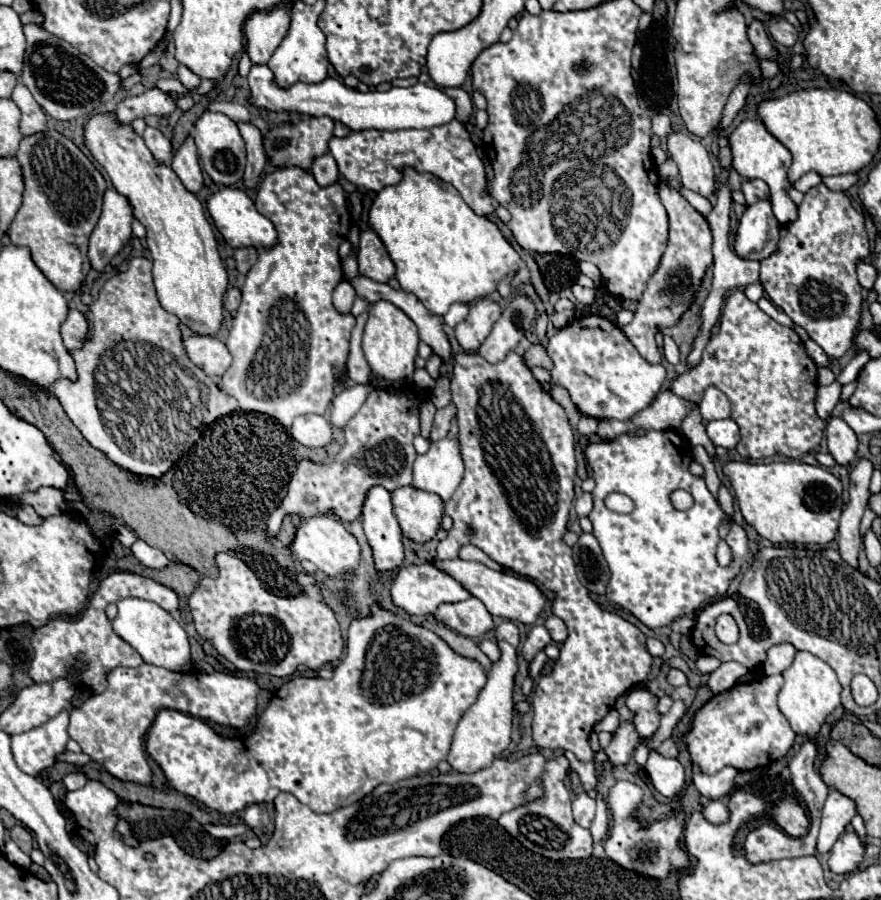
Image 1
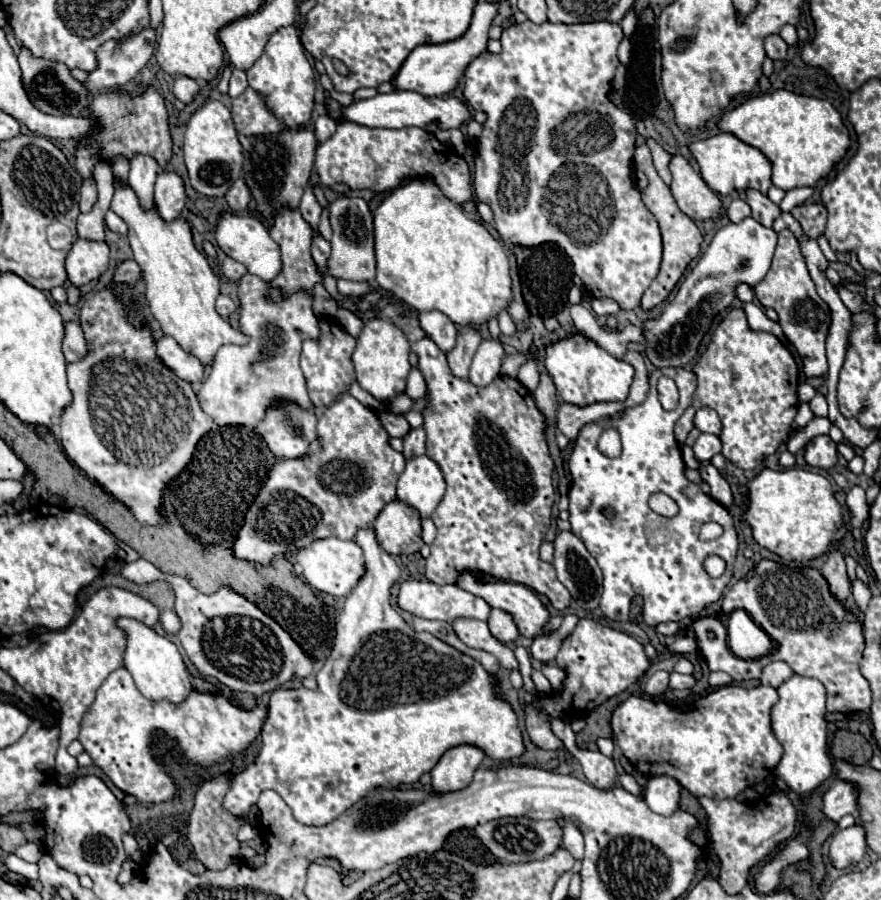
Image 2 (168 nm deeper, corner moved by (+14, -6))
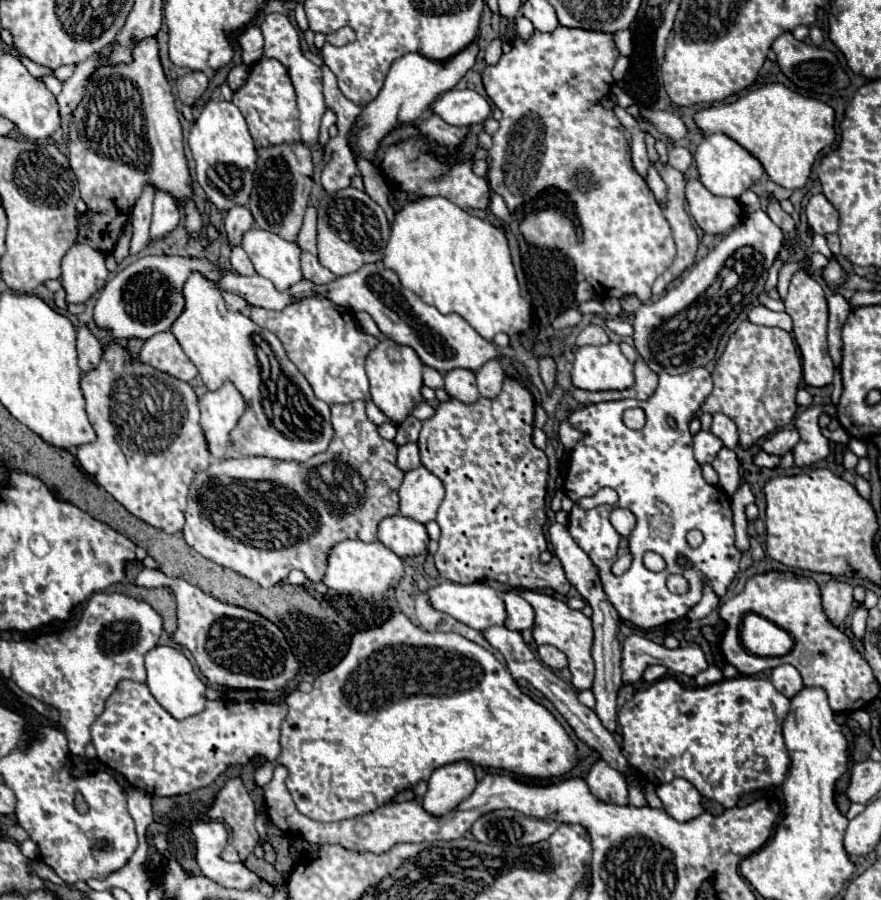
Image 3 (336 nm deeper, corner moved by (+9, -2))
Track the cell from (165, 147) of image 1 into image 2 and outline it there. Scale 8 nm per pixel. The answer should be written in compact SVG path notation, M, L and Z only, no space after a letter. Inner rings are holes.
M138 155L130 161L130 175L128 175L128 185L134 189L134 193L140 199L142 209L152 207L152 195L154 195L154 181L158 175L158 163L152 157Z

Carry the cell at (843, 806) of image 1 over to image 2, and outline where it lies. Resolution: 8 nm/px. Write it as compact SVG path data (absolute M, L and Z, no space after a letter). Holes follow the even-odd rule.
M838 779L834 787L824 795L824 815L832 821L840 821L848 813L858 811L858 787L850 781Z

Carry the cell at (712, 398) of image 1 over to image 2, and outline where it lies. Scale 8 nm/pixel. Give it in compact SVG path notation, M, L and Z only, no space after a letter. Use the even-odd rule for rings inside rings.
M702 407L696 417L694 417L694 425L702 431L702 433L712 433L712 435L720 435L722 431L722 423L720 423L720 417L714 409L710 407Z

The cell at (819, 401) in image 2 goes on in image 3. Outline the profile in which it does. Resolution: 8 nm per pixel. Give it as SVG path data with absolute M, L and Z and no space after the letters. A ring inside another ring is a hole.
M819 403L819 405L805 409L803 413L799 413L795 417L795 427L799 429L801 439L793 447L793 455L795 455L795 465L799 465L799 467L817 463L817 461L825 459L831 451L829 439L821 433L821 429L817 425L817 417L821 413L837 413L837 411L835 411L835 405L831 405L831 403Z

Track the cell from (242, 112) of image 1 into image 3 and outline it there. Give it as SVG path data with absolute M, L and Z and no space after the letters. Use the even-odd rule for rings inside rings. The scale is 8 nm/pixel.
M281 143L271 147L257 147L257 167L253 173L253 189L247 207L255 217L255 225L277 233L287 241L295 241L303 223L305 209L313 187L313 159L307 145Z

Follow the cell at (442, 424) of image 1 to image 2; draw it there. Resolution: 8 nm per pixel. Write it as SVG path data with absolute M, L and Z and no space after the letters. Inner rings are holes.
M412 429L406 437L404 437L404 451L402 455L406 459L412 459L412 457L420 457L426 453L426 435L424 435L424 429Z

